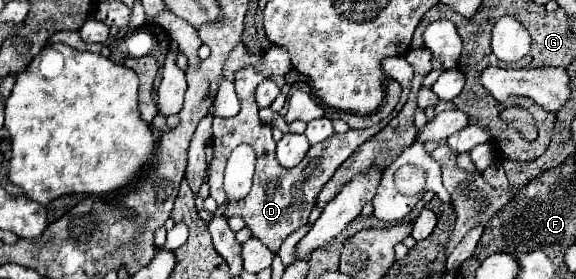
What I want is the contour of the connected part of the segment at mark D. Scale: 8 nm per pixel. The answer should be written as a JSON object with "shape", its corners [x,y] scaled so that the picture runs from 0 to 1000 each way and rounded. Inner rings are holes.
{"shape":[[[470,165],[467,186],[457,194],[460,222],[450,237],[432,237],[422,244],[408,265],[408,330],[418,366],[418,401],[405,423],[370,423],[370,538],[373,559],[363,588],[363,667],[366,667],[366,703],[377,717],[377,738],[387,746],[387,781],[401,774],[418,774],[425,789],[425,810],[439,832],[446,860],[453,860],[470,903],[481,903],[491,860],[512,832],[516,817],[533,803],[533,781],[547,738],[554,681],[568,659],[568,645],[582,624],[582,609],[644,487],[651,487],[661,459],[675,444],[675,423],[661,430],[658,444],[634,459],[634,466],[602,466],[599,480],[575,480],[568,502],[547,516],[536,530],[533,559],[505,609],[491,602],[481,566],[477,566],[477,502],[470,495],[470,459],[453,444],[446,401],[446,366],[443,366],[443,315],[453,301],[470,265],[498,265],[505,251],[502,229],[502,194],[484,172]],[[415,516],[432,516],[446,545],[446,616],[439,638],[439,674],[436,688],[417,720],[394,724],[391,688],[387,688],[387,602],[394,584],[398,552],[415,523]]]}

